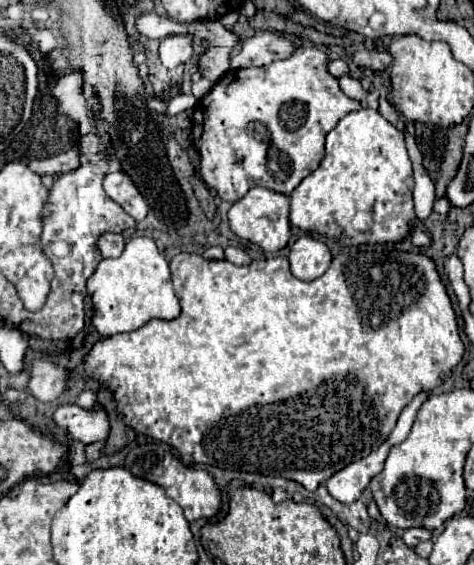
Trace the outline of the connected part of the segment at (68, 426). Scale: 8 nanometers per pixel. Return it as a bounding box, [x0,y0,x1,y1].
[53,404,109,444]

